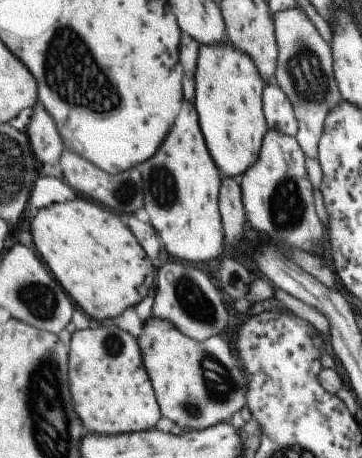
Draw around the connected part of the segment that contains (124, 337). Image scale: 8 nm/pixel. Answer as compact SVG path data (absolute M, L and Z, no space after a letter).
M98 326L95 329L83 328L75 332L70 340L71 359L69 360L68 380L73 389L73 399L77 401L77 413L81 423L91 434L106 436L132 434L152 430L162 416L162 409L148 369L144 366L144 351L137 338L117 326Z

